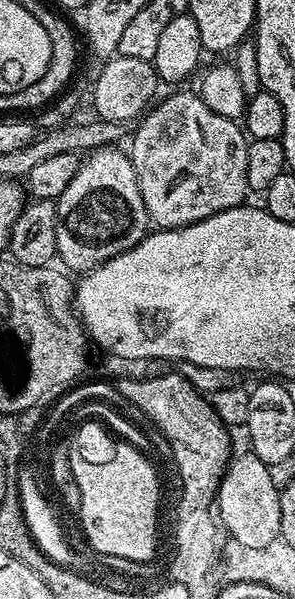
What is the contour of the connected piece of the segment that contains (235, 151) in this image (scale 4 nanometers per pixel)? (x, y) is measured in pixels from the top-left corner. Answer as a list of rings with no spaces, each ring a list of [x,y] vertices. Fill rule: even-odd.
[[[182,90],[179,94],[168,95],[160,102],[147,109],[144,117],[137,123],[138,131],[133,131],[129,139],[130,146],[128,145],[130,163],[138,177],[140,196],[144,196],[144,208],[151,223],[163,230],[175,230],[196,224],[200,220],[208,220],[208,216],[216,216],[216,212],[243,205],[247,201],[246,194],[248,195],[246,173],[250,147],[243,127],[235,119],[212,112],[196,92],[190,91],[189,94]]]

